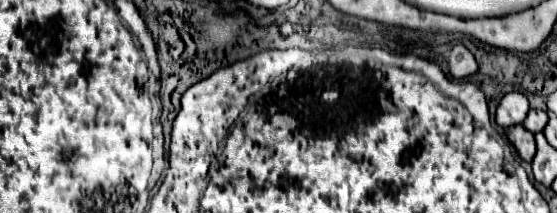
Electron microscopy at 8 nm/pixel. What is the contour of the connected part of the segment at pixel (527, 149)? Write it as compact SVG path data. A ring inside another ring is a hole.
M522 124L510 126L506 128L506 136L508 140L514 144L518 156L526 162L532 162L534 152L536 152L536 144L534 144L534 134L530 134Z

